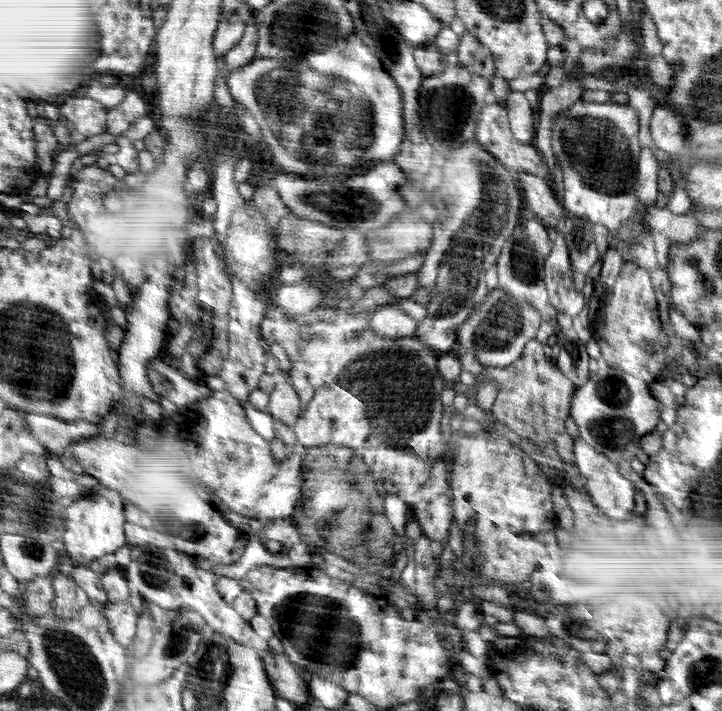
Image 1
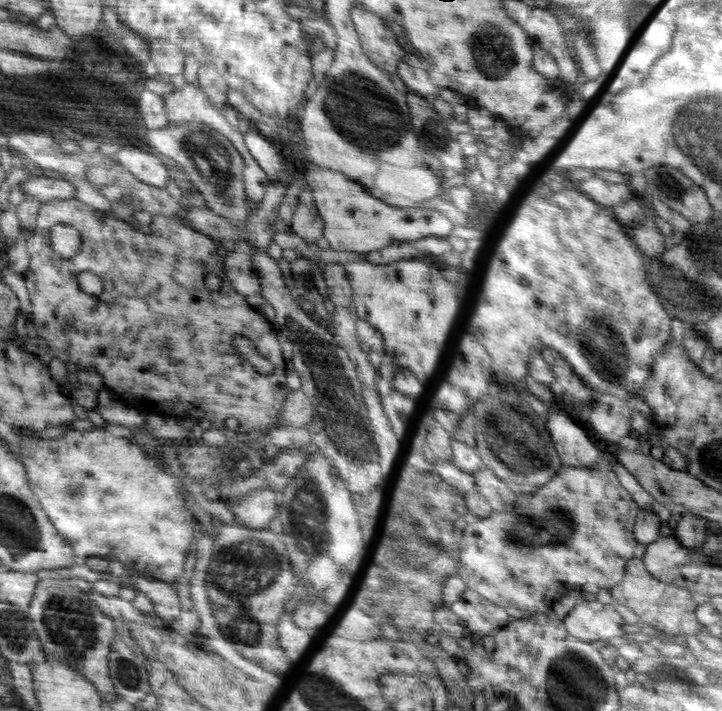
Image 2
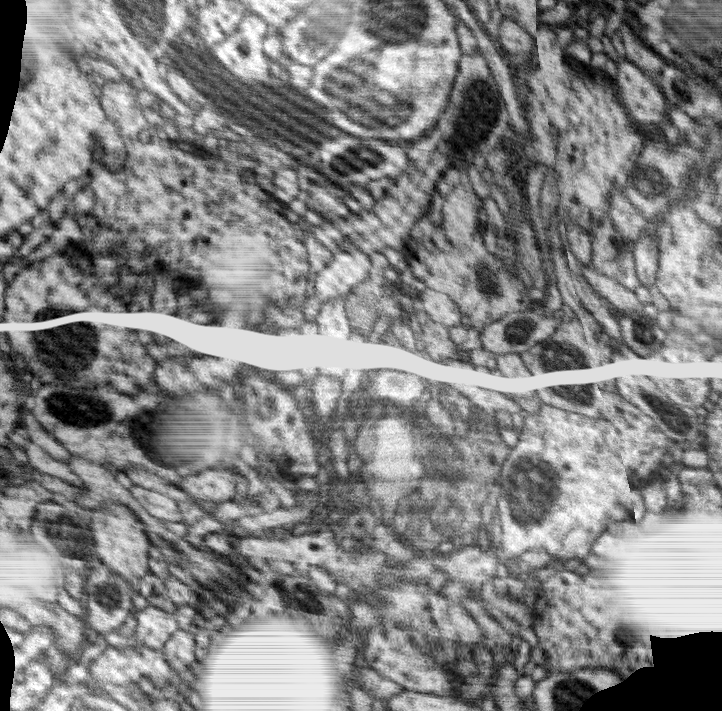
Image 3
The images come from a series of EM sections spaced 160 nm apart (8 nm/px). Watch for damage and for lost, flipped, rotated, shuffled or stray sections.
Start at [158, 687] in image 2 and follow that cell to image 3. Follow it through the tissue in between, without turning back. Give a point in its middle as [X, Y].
[418, 708]

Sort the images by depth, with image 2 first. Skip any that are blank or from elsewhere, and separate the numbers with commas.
2, 3, 1

